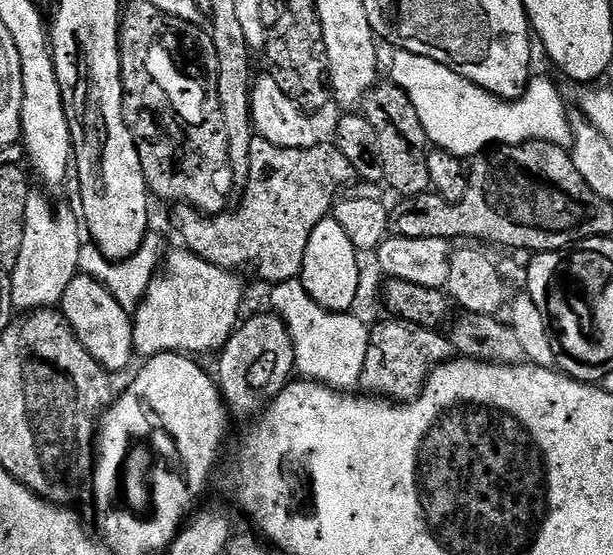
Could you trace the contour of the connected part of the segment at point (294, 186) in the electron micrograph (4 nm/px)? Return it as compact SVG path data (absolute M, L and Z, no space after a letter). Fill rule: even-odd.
M258 135L249 147L247 190L235 210L204 215L192 205L176 204L175 225L191 253L222 269L243 271L248 265L272 286L294 281L303 272L305 247L313 227L332 212L343 185L356 180L355 168L334 143L308 149L282 149ZM232 212L232 213L231 213Z

